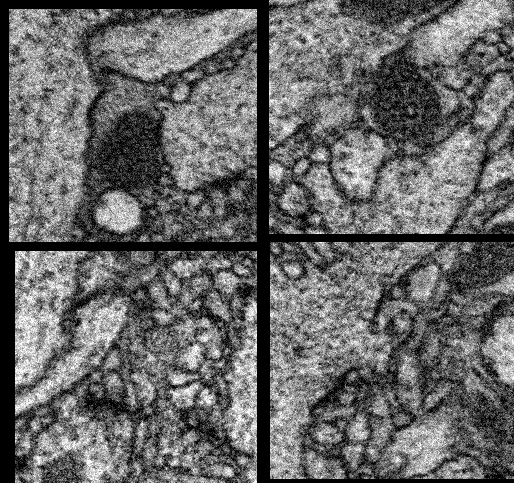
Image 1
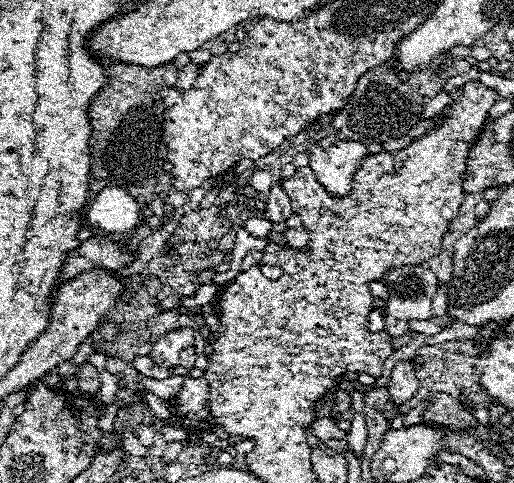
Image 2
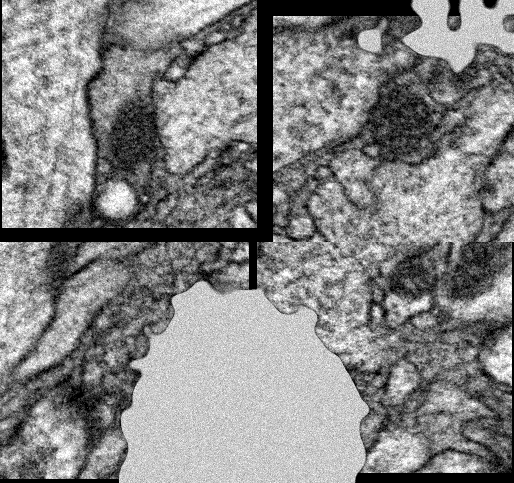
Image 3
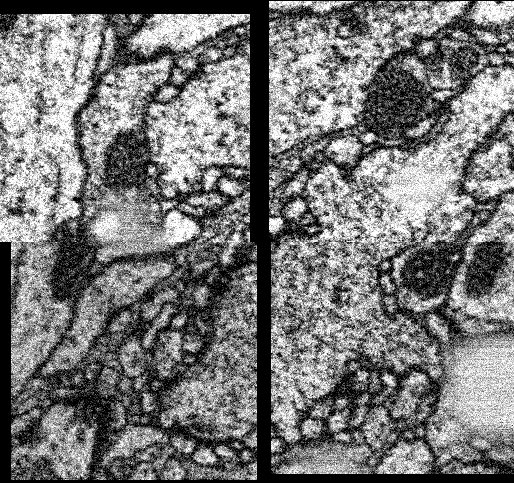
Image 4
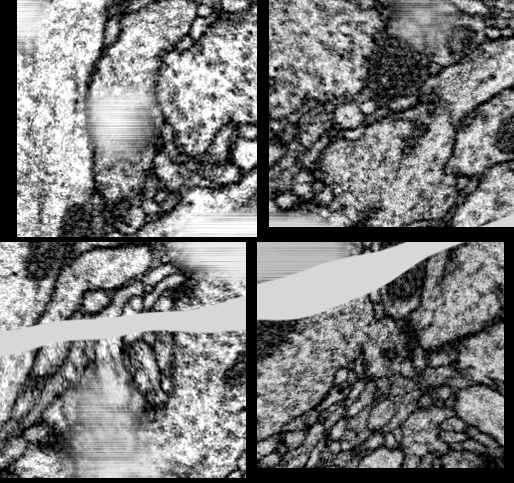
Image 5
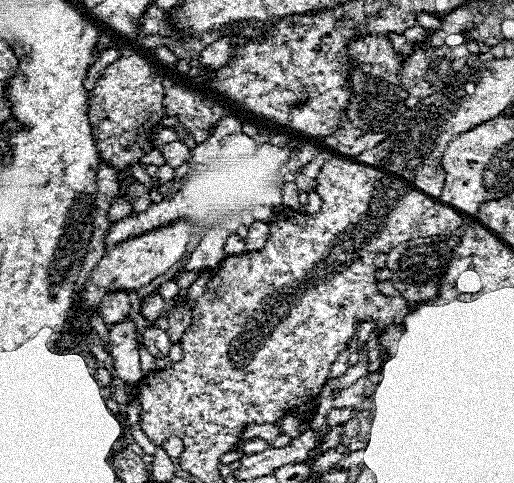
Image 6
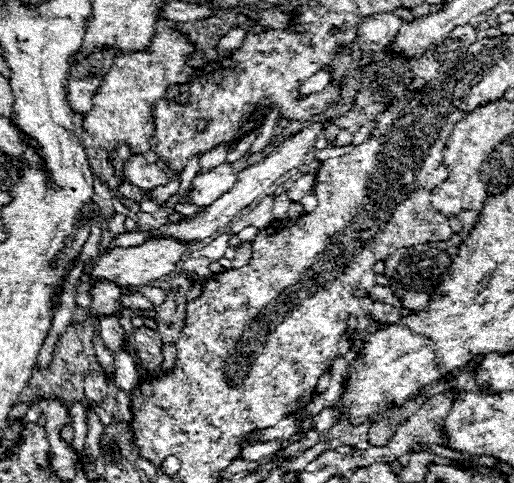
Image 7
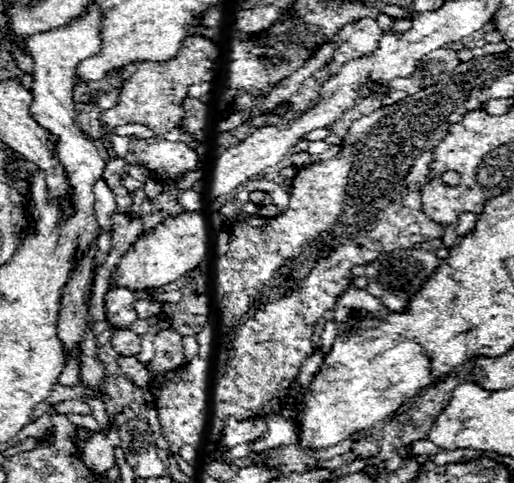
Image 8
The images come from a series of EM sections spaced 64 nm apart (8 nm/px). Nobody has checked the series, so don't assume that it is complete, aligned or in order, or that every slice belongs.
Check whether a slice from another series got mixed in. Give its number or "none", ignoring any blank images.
none

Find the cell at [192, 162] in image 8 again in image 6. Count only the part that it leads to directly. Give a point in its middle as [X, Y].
[162, 136]

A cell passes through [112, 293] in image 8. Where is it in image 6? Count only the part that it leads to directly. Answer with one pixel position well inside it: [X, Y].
[116, 307]

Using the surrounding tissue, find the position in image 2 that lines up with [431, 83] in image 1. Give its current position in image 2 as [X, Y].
[406, 94]

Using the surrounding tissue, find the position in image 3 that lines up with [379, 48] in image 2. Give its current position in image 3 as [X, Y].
[402, 58]

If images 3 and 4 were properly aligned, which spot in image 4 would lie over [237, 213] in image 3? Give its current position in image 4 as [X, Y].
[232, 241]

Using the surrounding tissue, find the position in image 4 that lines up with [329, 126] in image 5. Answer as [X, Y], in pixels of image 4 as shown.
[324, 157]

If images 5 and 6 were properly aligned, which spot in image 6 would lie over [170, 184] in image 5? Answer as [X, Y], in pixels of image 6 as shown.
[175, 166]

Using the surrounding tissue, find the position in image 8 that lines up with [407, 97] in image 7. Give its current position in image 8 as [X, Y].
[392, 107]

